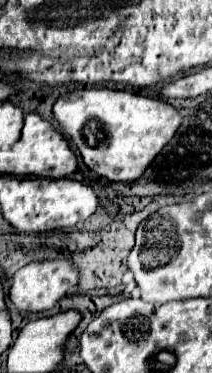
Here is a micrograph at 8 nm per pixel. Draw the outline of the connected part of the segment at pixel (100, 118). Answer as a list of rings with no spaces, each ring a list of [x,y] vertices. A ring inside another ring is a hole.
[[[83,88],[61,96],[53,106],[53,118],[77,146],[85,166],[111,182],[137,180],[181,124],[169,102],[109,88]]]

